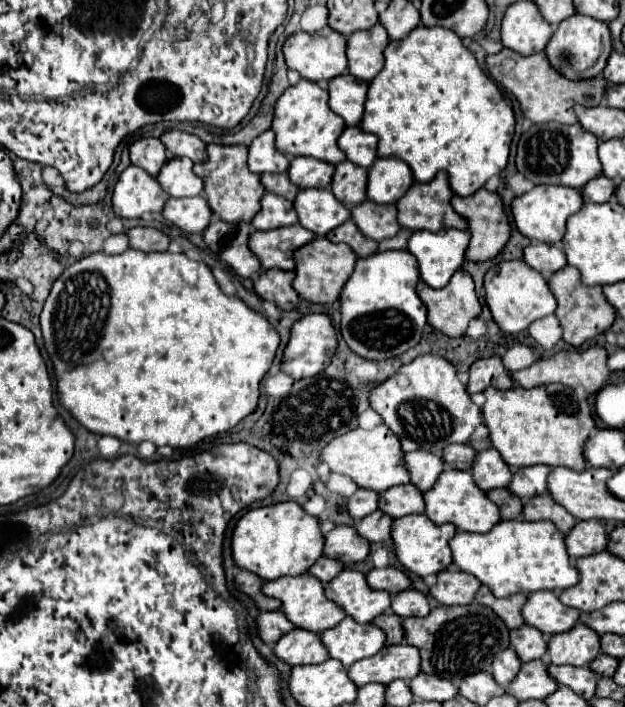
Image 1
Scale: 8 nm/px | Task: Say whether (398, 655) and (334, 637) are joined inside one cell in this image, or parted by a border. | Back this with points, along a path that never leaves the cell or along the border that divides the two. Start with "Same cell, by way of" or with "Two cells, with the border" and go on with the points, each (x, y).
Two cells, with the border (348, 667), (351, 667), (353, 664), (355, 664), (355, 662), (363, 660), (363, 658), (370, 658), (371, 656), (378, 654), (386, 645)

